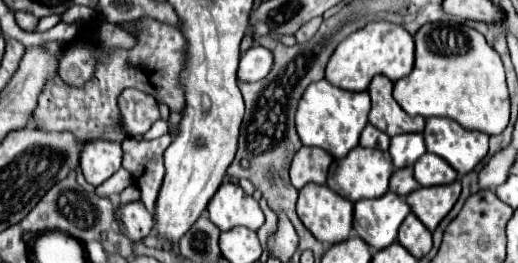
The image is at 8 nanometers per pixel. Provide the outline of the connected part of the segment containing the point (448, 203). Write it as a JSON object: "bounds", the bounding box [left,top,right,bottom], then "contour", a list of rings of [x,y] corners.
{"bounds":[406,179,460,231],"contour":[[[460,179],[450,185],[434,185],[434,187],[420,187],[406,197],[412,213],[430,229],[434,231],[438,223],[448,215],[460,195]]]}

